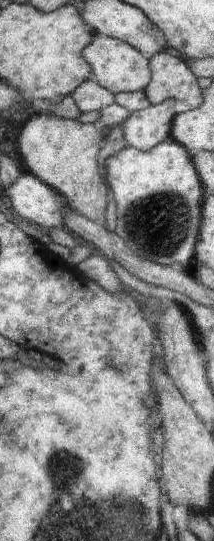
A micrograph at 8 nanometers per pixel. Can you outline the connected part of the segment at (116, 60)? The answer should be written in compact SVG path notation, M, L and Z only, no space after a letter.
M97 35L84 49L84 58L92 65L93 79L112 94L143 91L151 82L148 58L142 56L142 51L120 39Z

